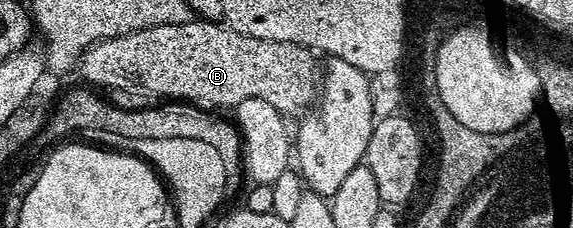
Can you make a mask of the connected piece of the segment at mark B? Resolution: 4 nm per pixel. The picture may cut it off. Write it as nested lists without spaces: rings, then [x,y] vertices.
[[[195,17],[183,25],[155,25],[123,37],[92,43],[81,52],[79,67],[81,65],[81,75],[86,79],[84,82],[97,89],[139,89],[150,97],[158,95],[161,101],[184,101],[214,113],[224,112],[224,107],[235,109],[239,101],[259,97],[259,101],[267,101],[267,105],[274,107],[281,116],[290,117],[300,116],[306,110],[304,107],[309,102],[312,104],[318,94],[319,67],[317,71],[317,63],[313,59],[316,59],[314,52],[307,47],[247,37],[219,23]]]

